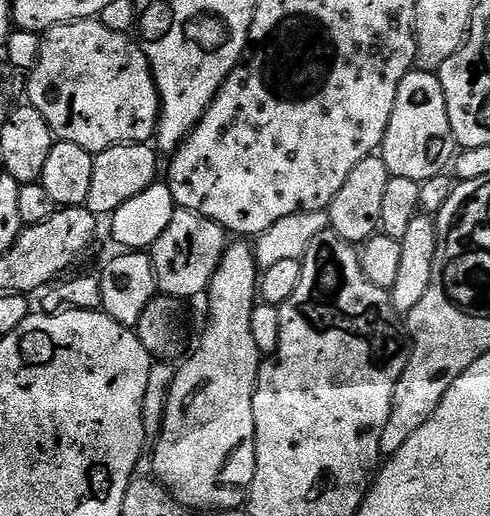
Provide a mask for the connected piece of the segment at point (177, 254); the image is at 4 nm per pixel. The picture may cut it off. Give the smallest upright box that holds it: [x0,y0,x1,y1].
[148,208,228,299]

